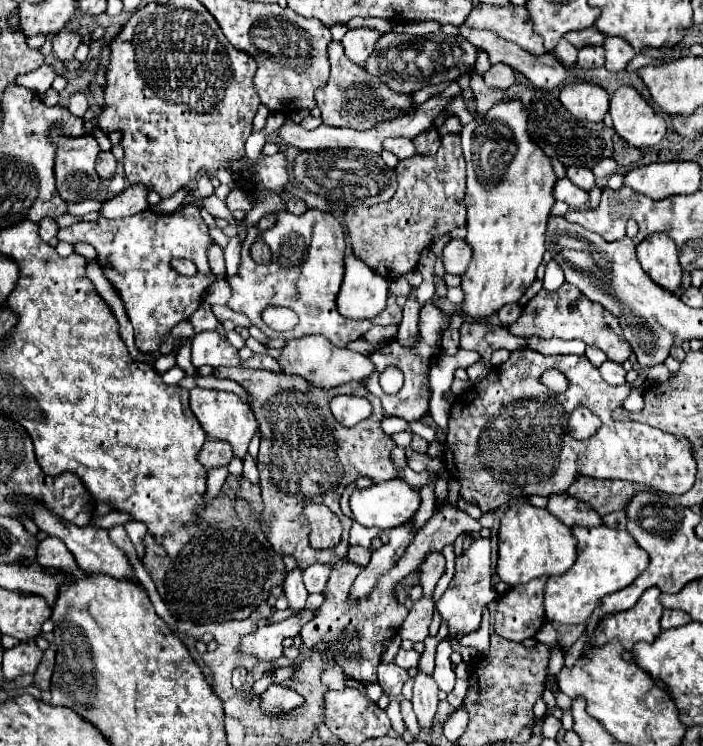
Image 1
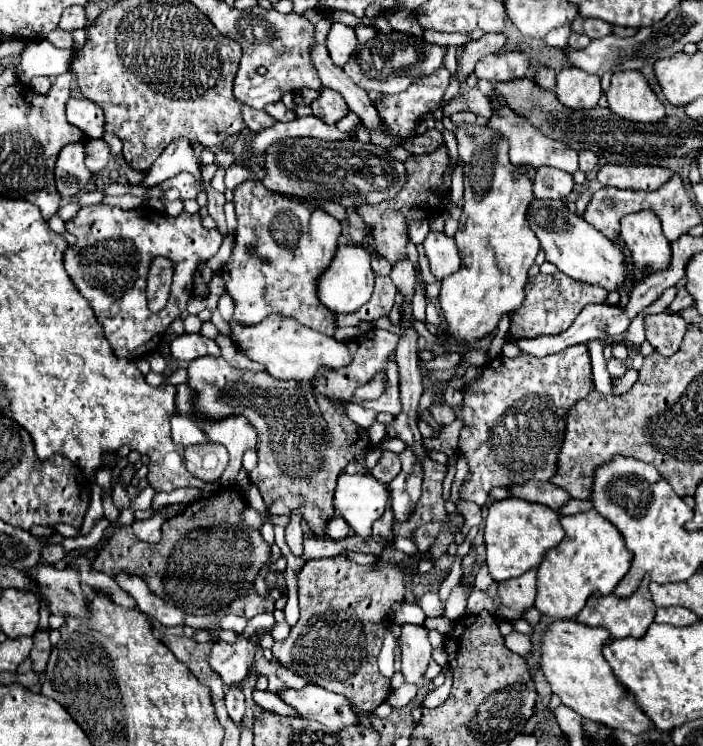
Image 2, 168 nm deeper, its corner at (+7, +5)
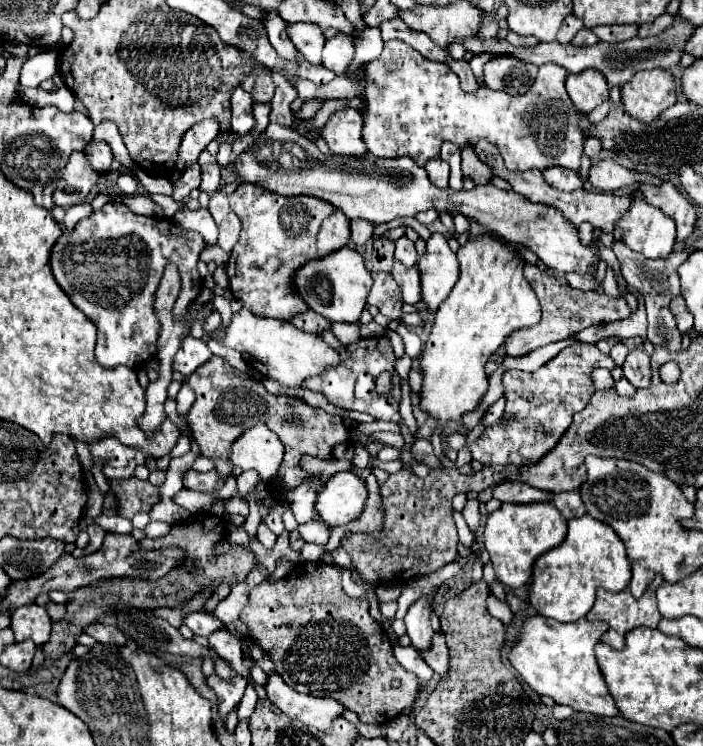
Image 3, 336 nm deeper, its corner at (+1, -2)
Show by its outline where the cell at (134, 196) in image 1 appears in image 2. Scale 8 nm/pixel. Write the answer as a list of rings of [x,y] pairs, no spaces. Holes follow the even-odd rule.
[[[185,139],[173,141],[161,155],[159,159],[151,165],[151,169],[145,173],[143,181],[139,183],[139,187],[143,189],[151,189],[155,185],[161,185],[163,181],[175,177],[177,173],[187,171],[193,173],[195,179],[201,177],[201,169],[197,159],[193,157],[193,149]]]

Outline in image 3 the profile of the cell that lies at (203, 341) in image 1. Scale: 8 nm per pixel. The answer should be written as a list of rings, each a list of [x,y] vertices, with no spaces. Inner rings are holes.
[[[187,336],[179,348],[179,352],[175,354],[175,360],[173,360],[173,370],[181,372],[185,378],[189,374],[193,374],[203,362],[207,362],[211,358],[211,350],[207,348],[207,344],[199,338],[193,338],[193,336]]]

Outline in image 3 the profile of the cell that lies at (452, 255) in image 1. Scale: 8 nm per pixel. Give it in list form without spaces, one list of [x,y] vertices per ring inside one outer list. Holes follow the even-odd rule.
[[[431,234],[417,268],[421,274],[421,300],[427,304],[425,310],[437,310],[459,278],[457,256],[443,234]]]

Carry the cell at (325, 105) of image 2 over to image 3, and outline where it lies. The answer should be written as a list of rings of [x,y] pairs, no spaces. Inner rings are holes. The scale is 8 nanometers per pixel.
[[[349,108],[333,114],[327,126],[321,128],[321,136],[337,156],[369,154],[369,148],[365,146],[365,142],[361,142],[361,132],[349,132]]]

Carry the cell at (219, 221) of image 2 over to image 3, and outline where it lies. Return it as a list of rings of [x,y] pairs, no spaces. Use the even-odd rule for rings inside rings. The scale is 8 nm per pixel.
[[[207,150],[201,152],[201,158],[197,160],[201,164],[203,170],[203,182],[201,182],[201,190],[205,192],[215,192],[219,190],[219,180],[221,180],[221,168],[215,160],[215,156],[211,156]]]

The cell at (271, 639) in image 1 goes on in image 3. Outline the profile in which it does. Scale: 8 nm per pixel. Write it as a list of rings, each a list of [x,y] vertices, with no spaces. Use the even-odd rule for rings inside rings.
[[[211,674],[207,678],[207,684],[217,694],[217,700],[219,700],[217,714],[219,714],[219,718],[227,718],[227,714],[231,714],[237,708],[237,704],[243,698],[245,686],[247,686],[247,682],[237,674],[233,678],[233,682],[225,682],[217,674]]]

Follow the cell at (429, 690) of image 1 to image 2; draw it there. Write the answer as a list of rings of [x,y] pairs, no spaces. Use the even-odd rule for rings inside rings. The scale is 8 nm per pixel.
[[[403,625],[401,627],[401,673],[405,683],[411,683],[419,689],[431,689],[433,681],[425,677],[427,663],[431,659],[431,643],[427,639],[427,629],[423,625]]]

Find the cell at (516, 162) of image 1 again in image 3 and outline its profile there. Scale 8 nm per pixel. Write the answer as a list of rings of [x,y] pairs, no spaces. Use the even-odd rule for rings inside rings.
[[[477,236],[471,238],[465,246],[459,248],[457,258],[461,264],[461,276],[457,286],[451,290],[449,298],[439,306],[435,312],[431,334],[423,346],[419,368],[423,374],[423,390],[421,390],[421,410],[429,414],[437,422],[437,428],[443,428],[447,422],[455,422],[459,426],[459,434],[467,434],[467,426],[463,422],[463,416],[477,410],[479,402],[483,400],[487,388],[489,388],[489,376],[485,374],[487,360],[497,352],[497,348],[505,342],[505,338],[525,326],[535,326],[541,320],[541,308],[539,300],[529,286],[527,278],[523,276],[523,264],[519,262],[519,248],[515,244],[509,244],[499,236]]]

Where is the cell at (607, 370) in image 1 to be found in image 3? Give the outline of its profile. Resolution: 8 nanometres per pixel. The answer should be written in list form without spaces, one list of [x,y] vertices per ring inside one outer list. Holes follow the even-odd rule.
[[[635,346],[629,350],[627,360],[623,362],[623,376],[635,386],[635,388],[645,388],[651,382],[651,366],[649,366],[649,354]]]

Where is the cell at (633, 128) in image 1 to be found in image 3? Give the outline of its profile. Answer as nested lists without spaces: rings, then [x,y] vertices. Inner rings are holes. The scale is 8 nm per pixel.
[[[639,70],[621,88],[621,100],[629,116],[641,122],[653,122],[677,102],[675,78],[667,70]]]

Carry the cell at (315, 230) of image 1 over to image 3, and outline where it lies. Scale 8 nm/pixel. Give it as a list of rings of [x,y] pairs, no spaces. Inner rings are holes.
[[[239,184],[229,196],[229,204],[241,220],[241,236],[225,266],[233,296],[257,316],[287,320],[305,312],[305,302],[291,286],[291,274],[305,262],[323,258],[349,242],[345,214],[321,198],[285,198],[253,184]]]

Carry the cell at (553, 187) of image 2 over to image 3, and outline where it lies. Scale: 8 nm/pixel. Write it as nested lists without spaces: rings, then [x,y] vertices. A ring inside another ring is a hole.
[[[559,166],[543,170],[543,178],[555,190],[577,190],[577,188],[583,186],[583,182],[577,178],[575,170],[565,170],[565,168],[559,168]]]

